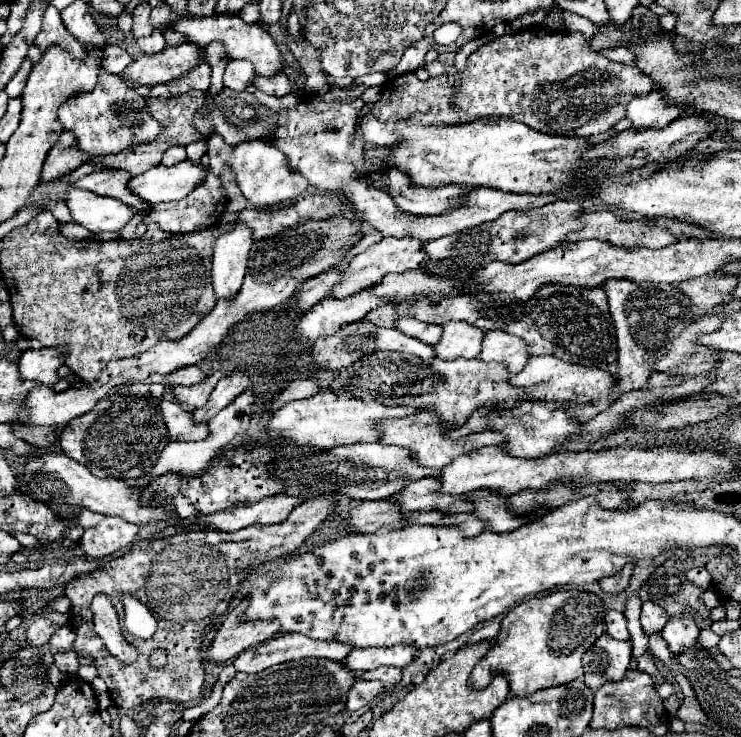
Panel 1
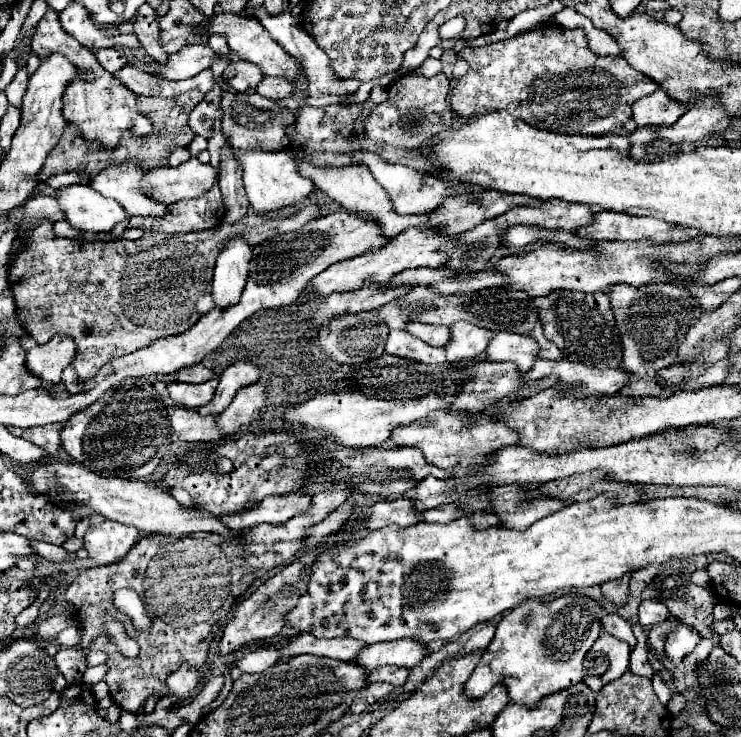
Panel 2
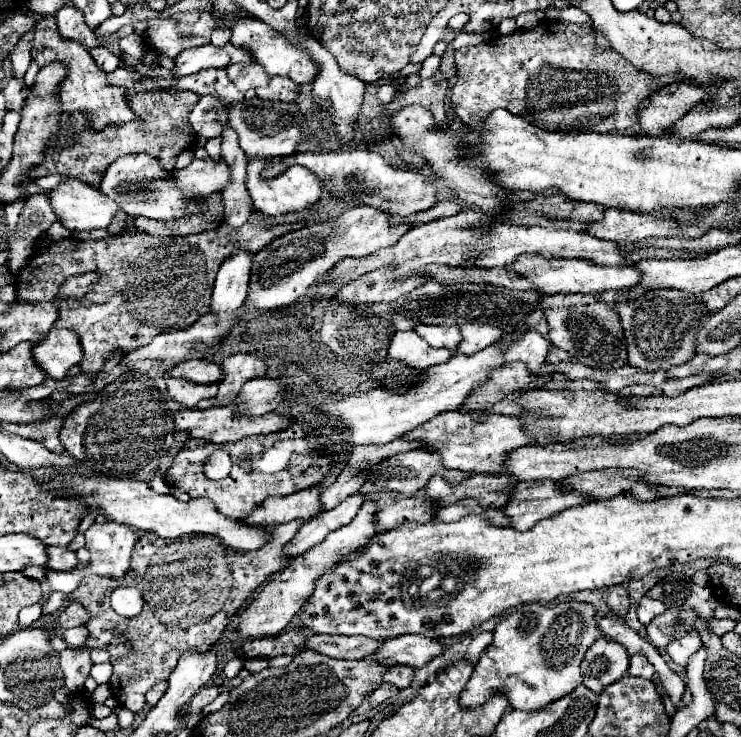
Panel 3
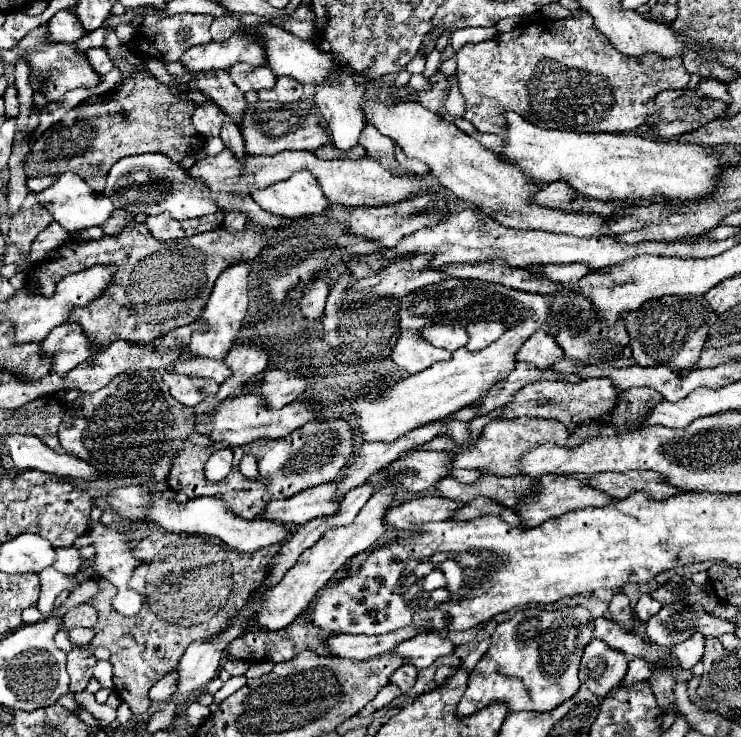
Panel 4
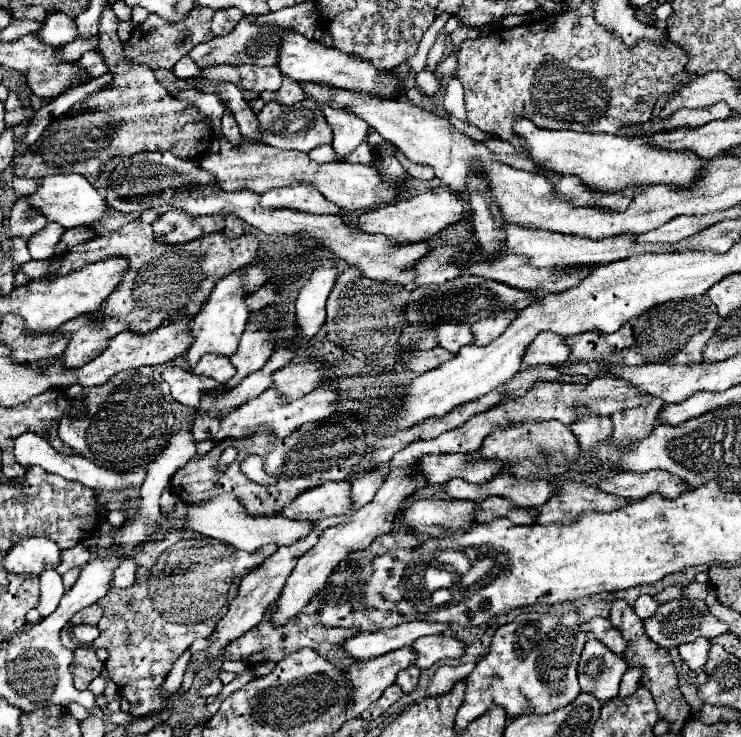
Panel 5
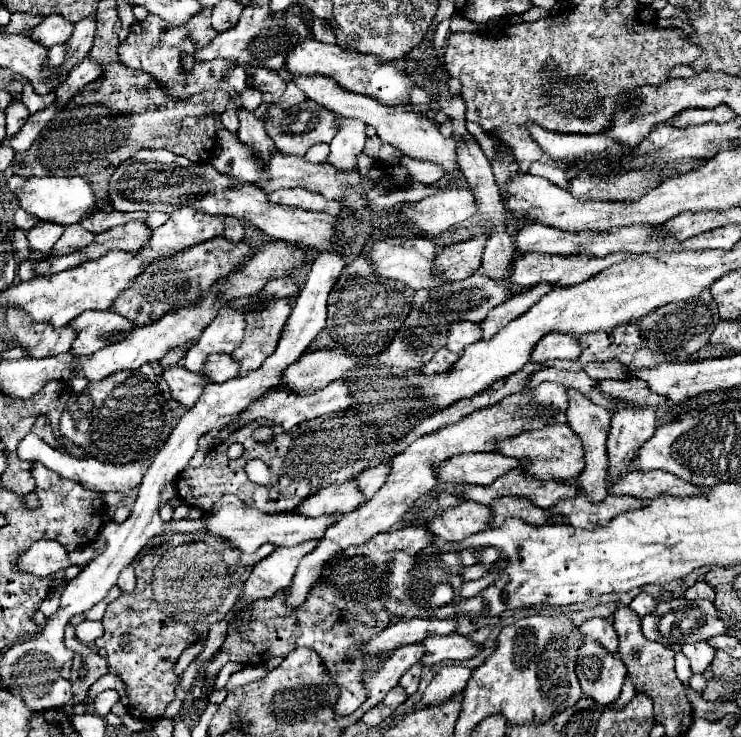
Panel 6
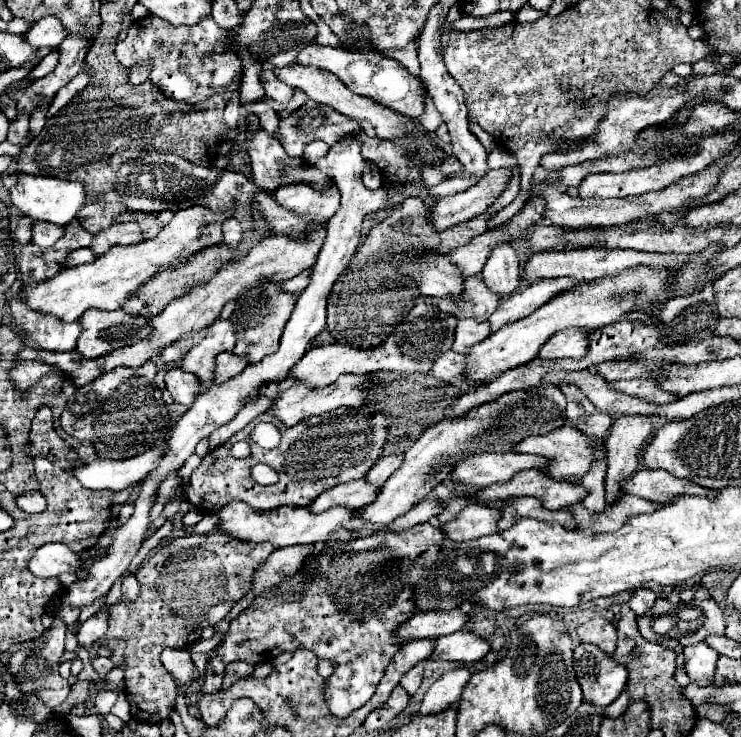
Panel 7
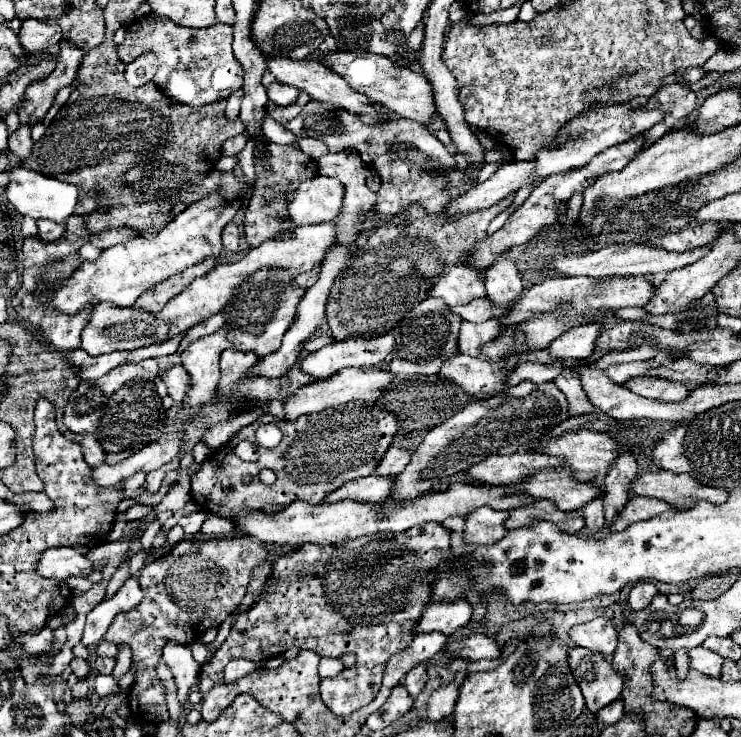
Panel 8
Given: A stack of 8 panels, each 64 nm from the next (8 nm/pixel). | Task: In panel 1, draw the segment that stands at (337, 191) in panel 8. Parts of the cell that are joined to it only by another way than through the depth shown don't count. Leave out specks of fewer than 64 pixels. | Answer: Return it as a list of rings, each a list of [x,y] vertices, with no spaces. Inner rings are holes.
[[[214,134],[208,138],[208,156],[210,156],[210,170],[216,176],[226,166],[230,166],[236,172],[238,186],[240,186],[244,198],[248,200],[248,204],[252,208],[258,208],[258,210],[276,206],[286,200],[294,200],[300,194],[304,194],[304,190],[308,188],[308,180],[290,168],[286,156],[282,152],[278,152],[278,148],[274,148],[262,140],[252,140],[246,144],[230,146],[218,134]]]

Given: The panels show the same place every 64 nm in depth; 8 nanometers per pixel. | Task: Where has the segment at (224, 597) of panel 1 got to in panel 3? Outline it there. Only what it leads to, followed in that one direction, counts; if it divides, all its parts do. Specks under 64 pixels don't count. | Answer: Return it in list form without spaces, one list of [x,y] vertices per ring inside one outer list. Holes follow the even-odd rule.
[[[398,438],[390,444],[382,444],[382,446],[354,446],[342,474],[336,478],[336,482],[328,488],[324,488],[322,492],[322,504],[326,510],[336,508],[346,496],[358,492],[362,488],[362,484],[366,482],[368,476],[368,468],[370,466],[378,466],[378,462],[392,458],[396,454],[402,454],[406,450],[414,450],[414,448],[424,448],[424,444],[420,440],[404,440]],[[292,520],[286,524],[270,526],[270,542],[258,550],[252,552],[234,552],[232,548],[226,548],[220,544],[220,540],[214,540],[212,536],[184,536],[184,538],[156,538],[152,542],[152,534],[144,534],[134,550],[132,550],[132,570],[126,574],[126,580],[122,580],[122,586],[134,586],[142,592],[144,598],[144,612],[140,616],[130,618],[130,620],[114,620],[118,618],[114,610],[110,608],[110,594],[114,588],[118,588],[118,580],[110,578],[100,578],[100,576],[88,576],[82,580],[80,588],[70,594],[72,602],[80,602],[88,612],[90,612],[90,622],[86,628],[90,630],[90,636],[86,640],[86,648],[106,648],[110,652],[110,662],[114,666],[114,674],[110,680],[112,696],[132,710],[134,714],[140,712],[146,706],[146,692],[158,684],[160,680],[166,680],[170,672],[176,668],[178,658],[190,650],[208,650],[214,646],[224,630],[230,624],[230,618],[246,604],[250,594],[262,586],[270,574],[282,570],[286,566],[284,558],[284,546],[294,538],[298,528],[306,520]]]

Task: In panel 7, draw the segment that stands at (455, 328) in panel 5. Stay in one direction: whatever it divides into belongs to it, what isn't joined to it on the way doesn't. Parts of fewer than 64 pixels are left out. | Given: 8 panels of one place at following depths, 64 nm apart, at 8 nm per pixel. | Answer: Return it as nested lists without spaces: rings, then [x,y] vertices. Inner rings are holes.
[[[460,320],[456,328],[456,338],[454,338],[454,352],[468,354],[470,346],[486,340],[490,336],[490,324],[488,322],[476,322],[476,320]]]

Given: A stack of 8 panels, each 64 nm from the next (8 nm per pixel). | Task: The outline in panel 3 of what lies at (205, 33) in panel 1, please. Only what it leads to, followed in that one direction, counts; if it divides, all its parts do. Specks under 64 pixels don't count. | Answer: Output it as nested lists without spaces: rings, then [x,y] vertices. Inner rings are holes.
[[[256,18],[234,20],[234,22],[230,22],[230,26],[232,26],[232,38],[230,38],[230,42],[236,44],[236,46],[242,46],[246,50],[250,50],[252,56],[254,56],[254,60],[258,64],[262,64],[266,68],[266,72],[270,72],[270,76],[288,76],[288,78],[292,78],[298,84],[308,84],[308,82],[312,82],[316,78],[318,66],[310,58],[310,52],[306,52],[298,44],[290,42],[286,36],[282,36],[278,30],[270,28],[262,20],[256,20]]]

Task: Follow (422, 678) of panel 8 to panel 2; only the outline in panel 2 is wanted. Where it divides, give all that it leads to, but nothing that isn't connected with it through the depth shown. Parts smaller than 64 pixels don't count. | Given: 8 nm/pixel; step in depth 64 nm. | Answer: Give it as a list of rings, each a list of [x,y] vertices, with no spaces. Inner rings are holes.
[[[382,666],[370,672],[370,682],[388,682],[392,686],[404,686],[408,680],[410,670],[400,666]]]

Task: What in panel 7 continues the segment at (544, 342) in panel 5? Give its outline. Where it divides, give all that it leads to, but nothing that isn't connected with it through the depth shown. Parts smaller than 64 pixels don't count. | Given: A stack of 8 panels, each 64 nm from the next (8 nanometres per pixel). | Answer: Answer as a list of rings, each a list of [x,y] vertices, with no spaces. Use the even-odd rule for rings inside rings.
[[[570,328],[552,336],[538,354],[540,358],[584,358],[588,352],[588,338],[592,330]]]

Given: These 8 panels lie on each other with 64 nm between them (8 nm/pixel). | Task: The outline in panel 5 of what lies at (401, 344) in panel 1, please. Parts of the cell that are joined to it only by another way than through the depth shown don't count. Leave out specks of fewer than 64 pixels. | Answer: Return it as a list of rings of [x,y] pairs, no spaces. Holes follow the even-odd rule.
[[[438,346],[430,352],[402,352],[398,356],[398,362],[402,362],[408,370],[412,370],[416,374],[424,374],[424,372],[428,372],[432,368],[438,368],[440,364],[448,362],[452,356],[454,354],[450,354],[450,352],[446,352],[444,348]]]

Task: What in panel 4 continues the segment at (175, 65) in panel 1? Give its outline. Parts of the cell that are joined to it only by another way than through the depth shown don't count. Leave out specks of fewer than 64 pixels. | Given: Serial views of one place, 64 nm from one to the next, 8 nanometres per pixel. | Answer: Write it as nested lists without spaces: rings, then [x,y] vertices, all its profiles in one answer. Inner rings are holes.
[[[236,30],[224,42],[210,42],[202,46],[194,46],[184,52],[182,64],[188,72],[202,70],[228,70],[238,62],[248,62],[254,66],[266,64],[266,48],[262,48],[262,40],[258,36],[248,36],[242,30]]]

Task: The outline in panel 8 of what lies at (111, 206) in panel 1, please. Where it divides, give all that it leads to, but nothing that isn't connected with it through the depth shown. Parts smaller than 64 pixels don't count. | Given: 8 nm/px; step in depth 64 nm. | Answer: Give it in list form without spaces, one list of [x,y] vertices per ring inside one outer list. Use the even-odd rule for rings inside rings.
[[[12,166],[10,168],[10,182],[6,186],[6,194],[8,194],[8,202],[22,214],[22,216],[30,216],[30,218],[48,218],[54,222],[64,222],[68,216],[72,216],[74,206],[78,202],[78,190],[72,184],[60,182],[56,178],[44,176],[40,172]]]

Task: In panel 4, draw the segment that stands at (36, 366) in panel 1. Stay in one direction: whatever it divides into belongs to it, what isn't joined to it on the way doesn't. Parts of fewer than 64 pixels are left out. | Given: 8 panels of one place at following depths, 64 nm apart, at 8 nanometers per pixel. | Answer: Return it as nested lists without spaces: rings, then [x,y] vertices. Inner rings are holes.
[[[66,322],[54,328],[54,332],[50,332],[42,342],[42,348],[44,354],[52,356],[52,370],[58,374],[68,374],[72,368],[96,354],[94,342],[90,342],[76,322]]]

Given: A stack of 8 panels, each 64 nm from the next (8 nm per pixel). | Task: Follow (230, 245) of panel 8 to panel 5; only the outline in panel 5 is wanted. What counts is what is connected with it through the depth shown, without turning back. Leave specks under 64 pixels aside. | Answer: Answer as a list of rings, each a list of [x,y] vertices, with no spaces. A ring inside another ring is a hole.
[[[228,216],[226,218],[226,228],[224,228],[226,236],[230,238],[236,238],[236,236],[242,236],[244,234],[244,222],[240,222],[236,216]]]

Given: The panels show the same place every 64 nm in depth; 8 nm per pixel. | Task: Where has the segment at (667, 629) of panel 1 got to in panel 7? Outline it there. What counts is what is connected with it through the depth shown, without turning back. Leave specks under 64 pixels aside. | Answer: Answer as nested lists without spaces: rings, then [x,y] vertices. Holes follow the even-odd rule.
[[[694,644],[684,648],[684,656],[686,656],[686,672],[692,680],[698,678],[714,678],[716,672],[716,660],[718,660],[718,652],[714,652],[708,644]]]

